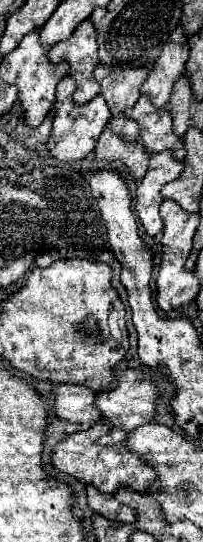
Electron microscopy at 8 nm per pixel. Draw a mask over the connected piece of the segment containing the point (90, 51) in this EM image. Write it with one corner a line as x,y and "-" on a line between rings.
92,21
80,23
70,39
56,43
48,51
50,61
68,61
70,73
78,81
78,89
74,93
76,103
88,103
98,91
100,83
94,79
94,69
98,61
98,43
96,29

